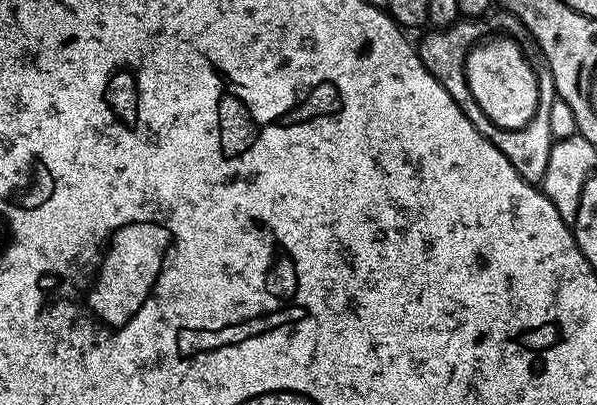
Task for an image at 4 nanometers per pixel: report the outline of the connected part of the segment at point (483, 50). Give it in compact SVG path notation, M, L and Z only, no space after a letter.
M508 36L498 37L470 49L465 61L466 81L475 101L492 123L503 129L520 129L536 113L537 79L522 46Z

